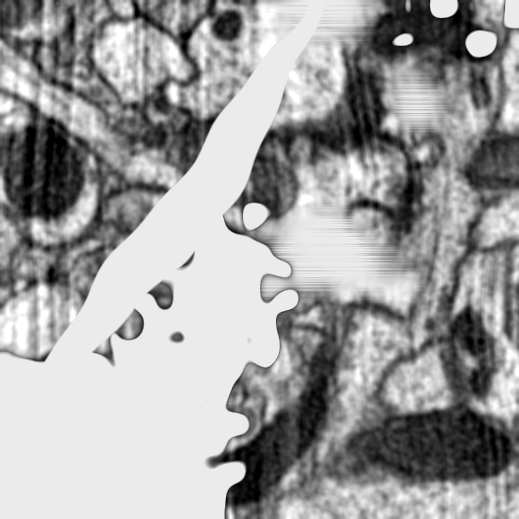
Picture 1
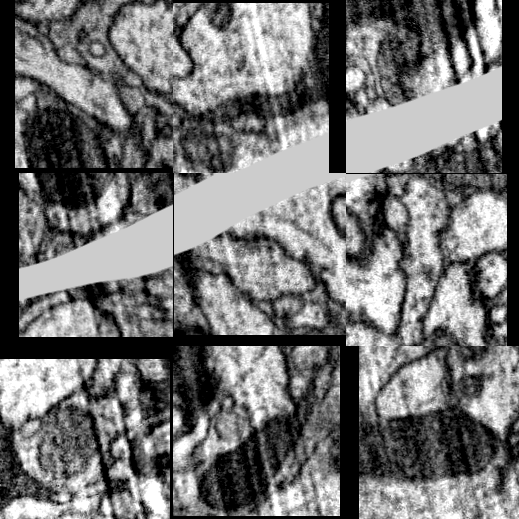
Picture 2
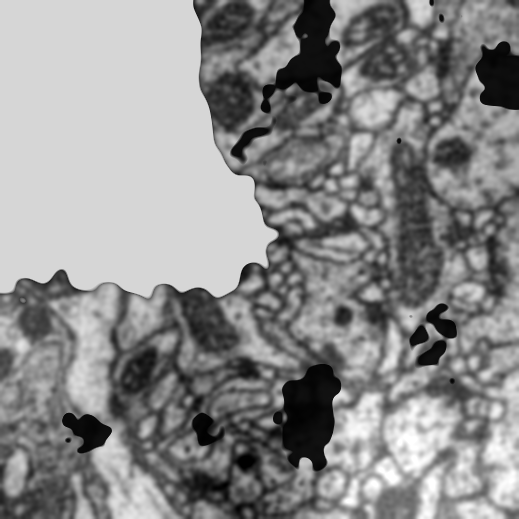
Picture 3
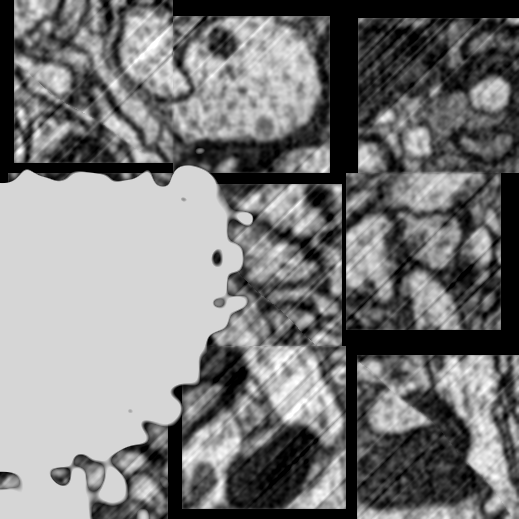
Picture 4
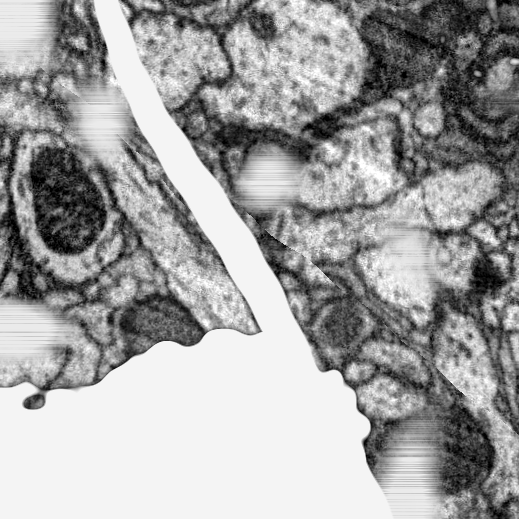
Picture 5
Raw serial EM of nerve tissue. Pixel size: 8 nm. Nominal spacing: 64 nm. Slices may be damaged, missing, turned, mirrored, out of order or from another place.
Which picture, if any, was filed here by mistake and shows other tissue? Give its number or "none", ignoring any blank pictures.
3

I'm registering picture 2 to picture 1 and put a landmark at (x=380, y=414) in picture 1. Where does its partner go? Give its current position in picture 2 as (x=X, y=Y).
(x=382, y=416)

